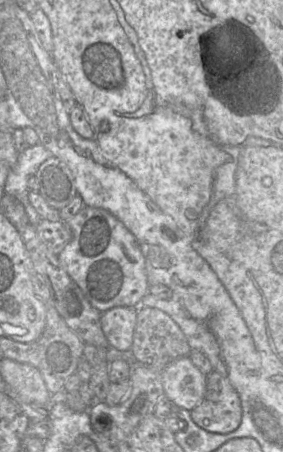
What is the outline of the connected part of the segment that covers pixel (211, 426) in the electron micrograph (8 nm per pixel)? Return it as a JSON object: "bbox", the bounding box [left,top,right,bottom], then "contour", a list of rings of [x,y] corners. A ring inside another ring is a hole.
{"bbox":[190,371,242,433],"contour":[[[212,371],[207,375],[205,394],[190,415],[206,431],[230,433],[242,420],[240,397],[227,378]]]}

